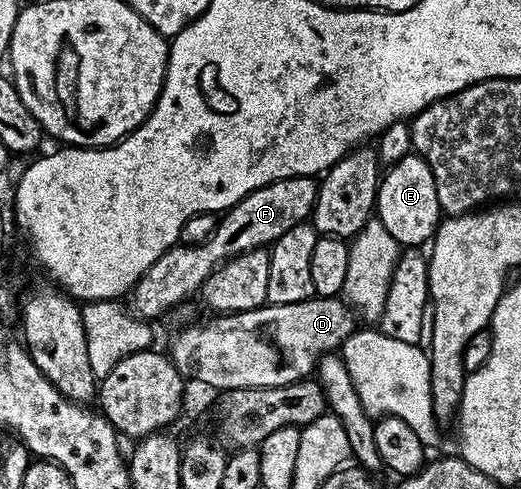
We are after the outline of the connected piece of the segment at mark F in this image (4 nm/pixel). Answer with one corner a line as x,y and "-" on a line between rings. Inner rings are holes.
315,177
283,178
250,192
238,204
234,204
217,221
216,231
201,246
177,244
163,254
147,272
136,281
130,291
131,309
141,319
153,320
199,291
200,286
218,266
236,254
247,250
271,247
290,228
307,223
316,206
318,182

